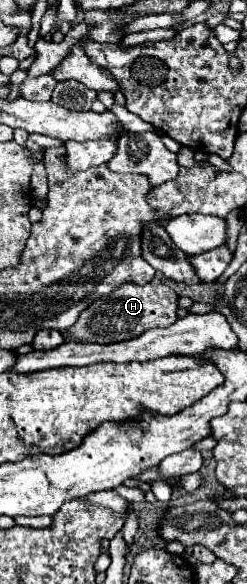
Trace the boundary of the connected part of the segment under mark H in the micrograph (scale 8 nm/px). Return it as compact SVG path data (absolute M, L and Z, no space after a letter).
M120 285L110 293L110 297L102 297L94 301L94 305L86 307L74 327L62 331L64 341L90 341L90 343L114 343L114 341L126 341L142 335L148 329L154 327L166 327L172 325L178 317L178 305L176 305L178 293L172 291L168 285Z

